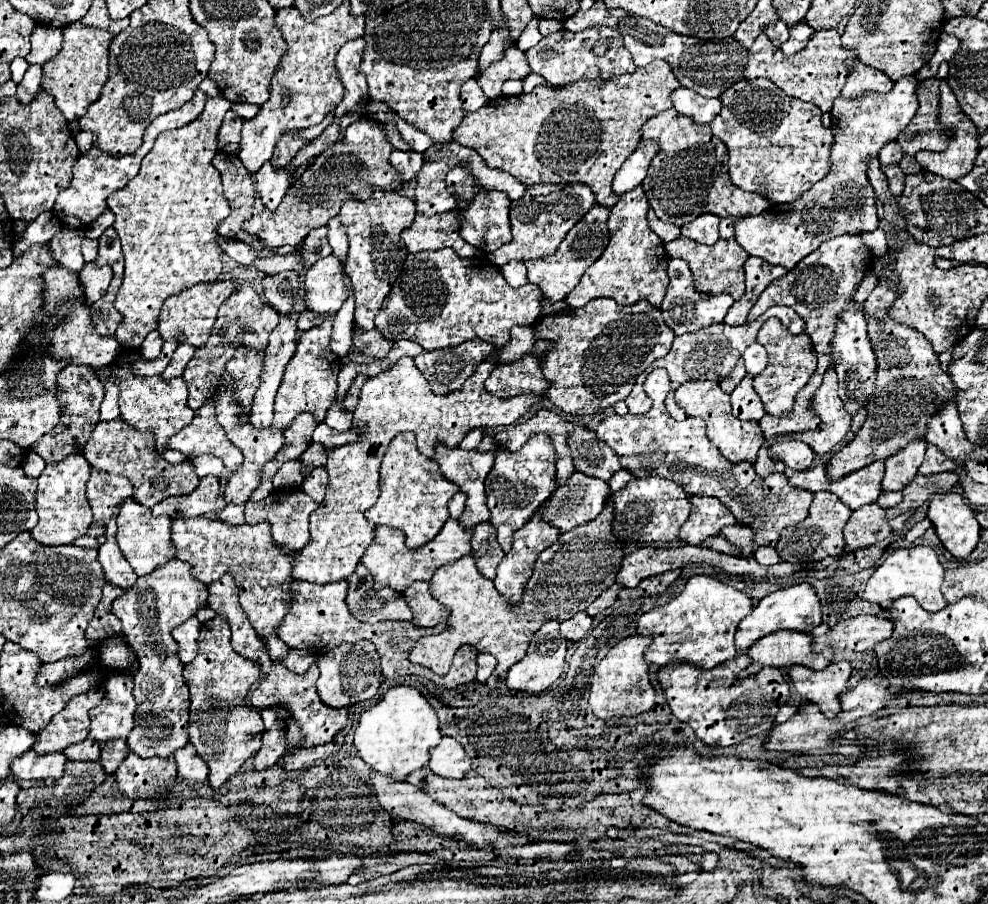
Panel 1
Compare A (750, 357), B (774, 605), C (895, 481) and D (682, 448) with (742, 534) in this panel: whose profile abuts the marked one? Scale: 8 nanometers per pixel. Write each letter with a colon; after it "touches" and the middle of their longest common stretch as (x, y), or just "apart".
A: apart
B: apart
C: apart
D: touches (750, 528)

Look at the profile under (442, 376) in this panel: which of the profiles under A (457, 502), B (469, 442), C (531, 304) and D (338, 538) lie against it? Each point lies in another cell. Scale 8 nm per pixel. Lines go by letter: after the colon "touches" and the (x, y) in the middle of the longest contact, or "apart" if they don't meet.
A: apart
B: apart
C: touches (461, 343)
D: touches (429, 382)

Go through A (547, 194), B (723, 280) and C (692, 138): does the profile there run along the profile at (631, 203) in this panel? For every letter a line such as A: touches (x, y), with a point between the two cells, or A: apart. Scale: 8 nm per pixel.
A: apart
B: touches (666, 251)
C: touches (645, 196)

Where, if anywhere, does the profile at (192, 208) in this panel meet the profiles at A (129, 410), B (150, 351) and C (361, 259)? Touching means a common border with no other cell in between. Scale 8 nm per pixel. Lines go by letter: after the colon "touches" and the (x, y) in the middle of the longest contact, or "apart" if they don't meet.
A: touches (128, 347)
B: touches (145, 338)
C: apart

